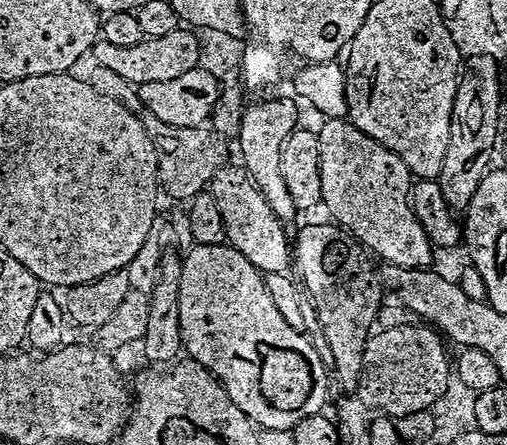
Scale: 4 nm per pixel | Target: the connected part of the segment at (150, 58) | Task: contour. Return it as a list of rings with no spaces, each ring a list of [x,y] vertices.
[[[186,27],[168,31],[168,35],[145,37],[132,47],[120,47],[99,39],[94,42],[92,50],[92,57],[95,57],[93,60],[97,65],[116,71],[116,75],[138,86],[144,83],[156,83],[163,79],[176,79],[177,76],[184,75],[184,71],[199,68],[201,56],[202,42],[199,34]]]

